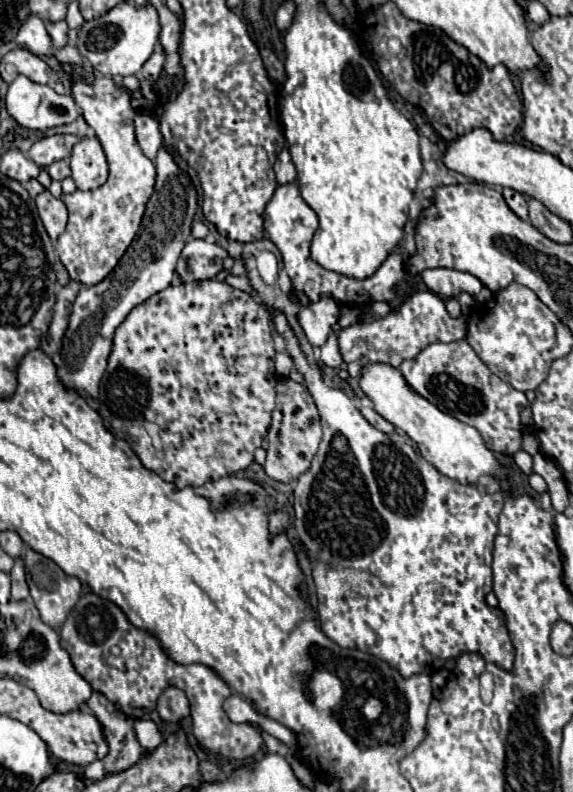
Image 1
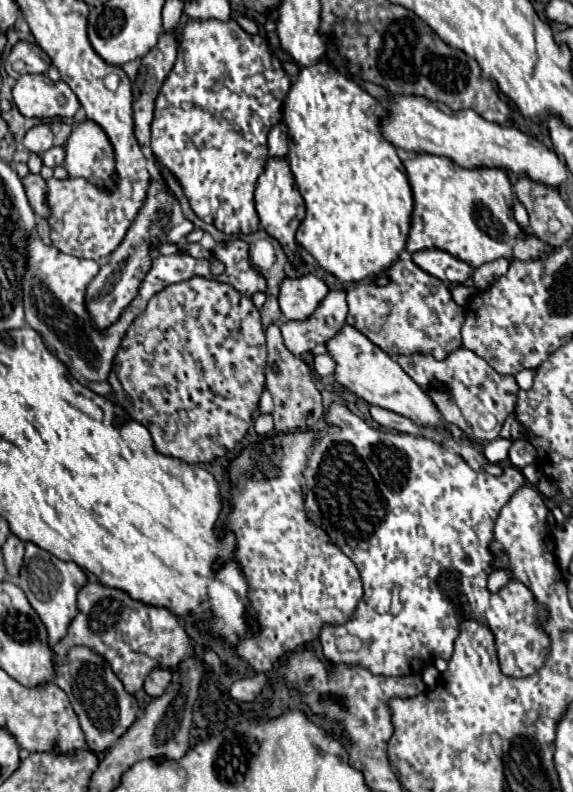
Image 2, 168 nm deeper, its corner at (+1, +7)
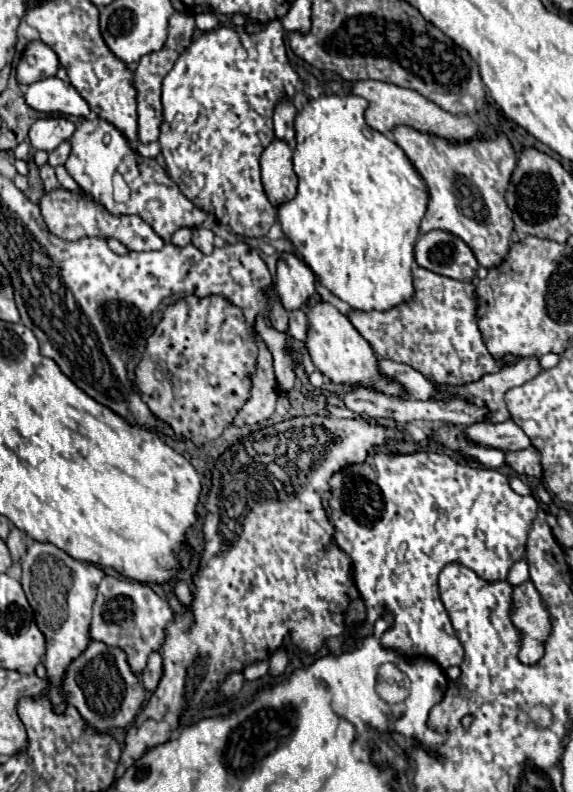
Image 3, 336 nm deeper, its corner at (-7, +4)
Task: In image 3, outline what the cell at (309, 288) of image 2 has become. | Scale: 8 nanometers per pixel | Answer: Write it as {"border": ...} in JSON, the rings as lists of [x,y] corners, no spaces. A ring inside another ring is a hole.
{"border":[[[282,254],[276,270],[276,294],[282,306],[292,312],[308,306],[316,296],[316,274],[296,254]]]}

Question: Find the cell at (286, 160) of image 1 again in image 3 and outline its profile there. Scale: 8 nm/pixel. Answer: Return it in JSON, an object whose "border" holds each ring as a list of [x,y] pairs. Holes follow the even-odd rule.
{"border":[[[282,100],[276,110],[274,110],[274,130],[276,138],[282,142],[292,142],[294,140],[294,116],[296,108],[290,100]]]}

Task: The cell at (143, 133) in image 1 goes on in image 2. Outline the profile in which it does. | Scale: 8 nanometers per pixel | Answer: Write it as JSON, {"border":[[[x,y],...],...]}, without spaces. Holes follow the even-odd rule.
{"border":[[[176,31],[162,33],[158,45],[142,57],[142,65],[134,81],[134,133],[140,145],[150,143],[154,101],[162,89],[162,81],[174,67],[176,47]]]}

